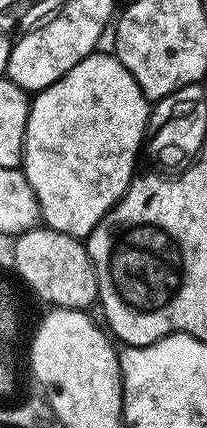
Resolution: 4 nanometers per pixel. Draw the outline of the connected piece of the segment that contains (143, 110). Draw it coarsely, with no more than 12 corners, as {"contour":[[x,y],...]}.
{"contour":[[91,52],[31,97],[22,167],[47,227],[124,197],[150,101]]}

